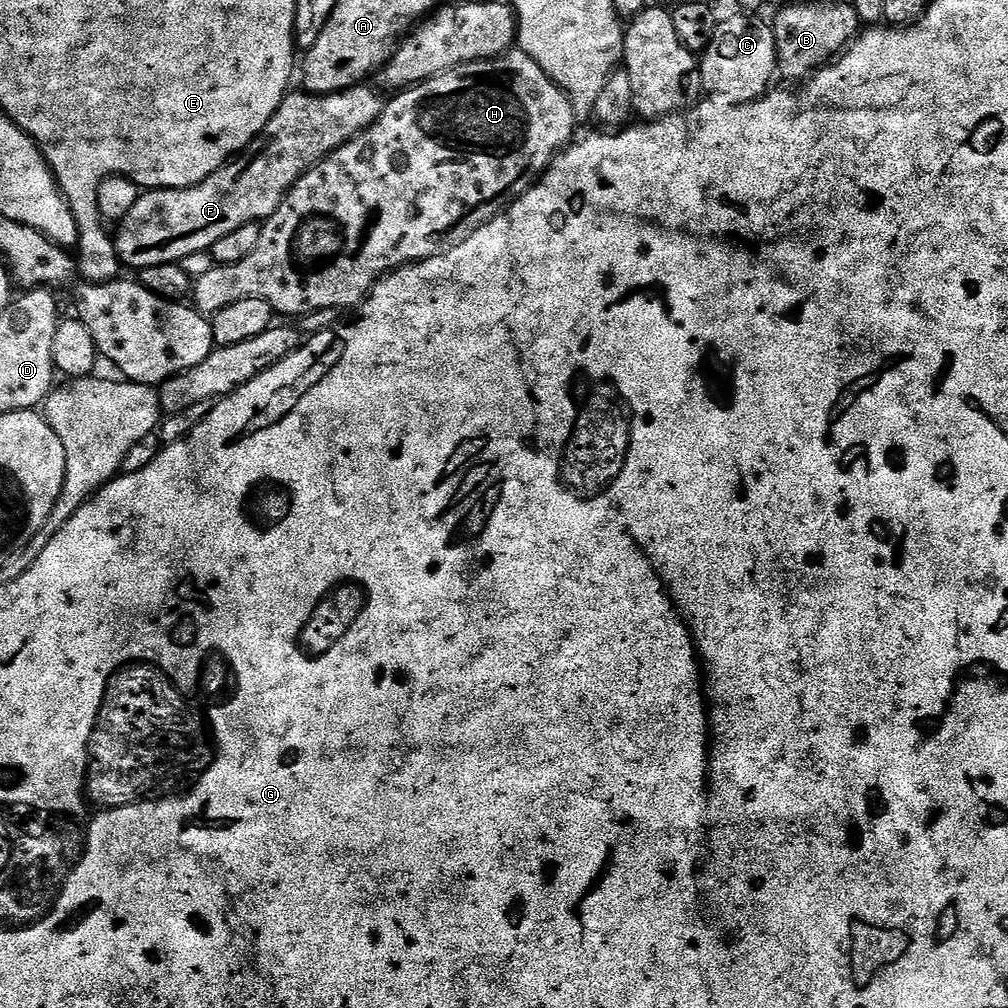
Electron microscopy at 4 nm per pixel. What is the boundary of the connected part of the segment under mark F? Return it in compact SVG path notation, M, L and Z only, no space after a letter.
M357 86L325 96L303 90L289 91L278 106L274 118L266 122L266 126L253 138L252 143L239 156L210 174L210 178L189 188L154 188L145 191L138 202L134 202L130 214L119 221L117 228L120 229L114 232L116 253L120 256L121 265L125 269L136 268L135 270L176 266L190 254L211 250L218 238L238 230L238 226L267 220L274 214L274 210L278 210L286 194L314 165L350 142L359 132L366 131L379 118L386 103L385 97L380 97L374 89L368 87Z

